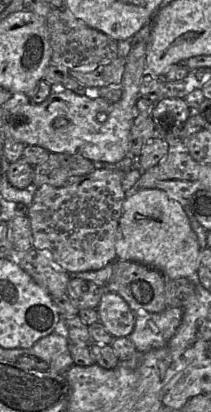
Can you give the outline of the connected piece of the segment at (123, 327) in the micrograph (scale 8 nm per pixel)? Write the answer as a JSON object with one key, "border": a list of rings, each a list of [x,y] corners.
{"border":[[[106,291],[96,309],[99,321],[113,338],[130,336],[135,326],[135,312],[120,295]]]}

